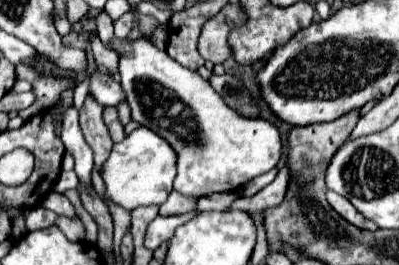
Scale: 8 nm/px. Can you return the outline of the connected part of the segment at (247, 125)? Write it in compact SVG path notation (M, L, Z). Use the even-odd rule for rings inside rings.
M114 39L112 49L120 53L120 85L126 93L126 101L132 109L132 119L144 127L150 127L160 137L164 137L178 153L178 175L174 179L174 189L190 197L206 197L222 191L238 191L251 179L268 173L282 157L282 137L280 129L264 119L246 119L232 111L204 81L196 71L190 71L168 57L166 51L156 49L148 39L138 39L126 43L124 39Z

